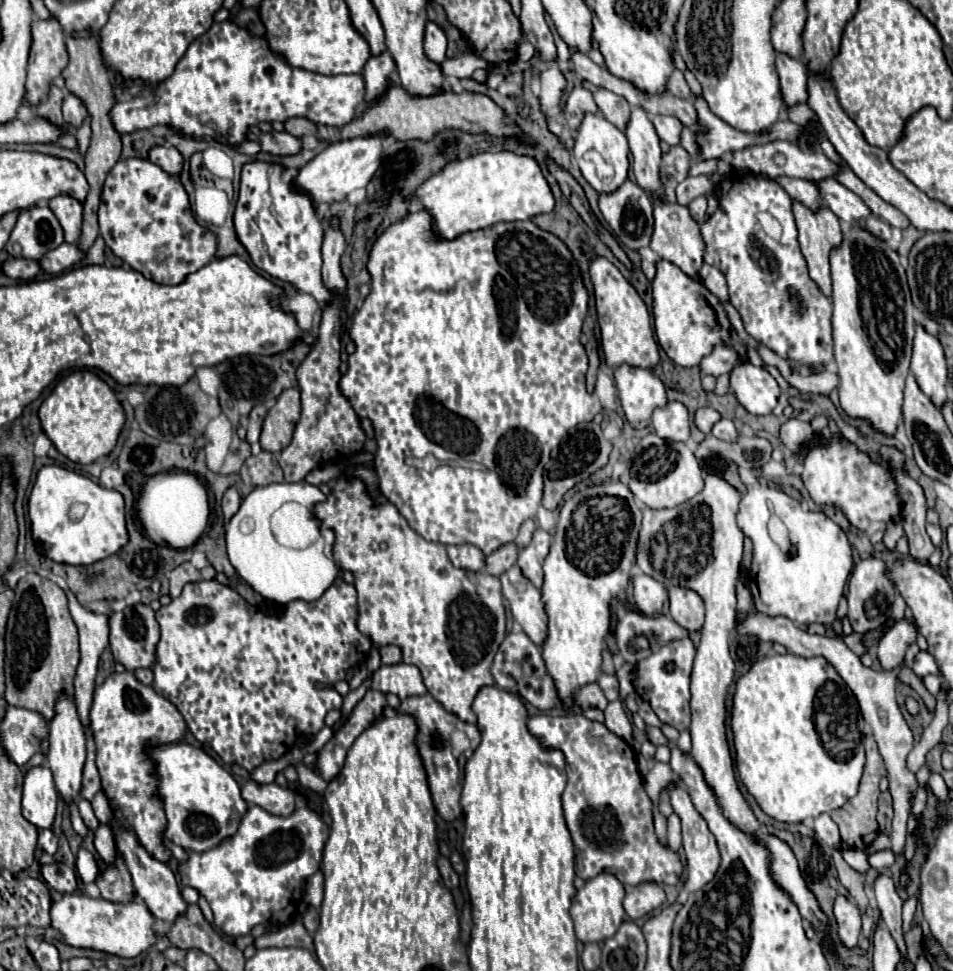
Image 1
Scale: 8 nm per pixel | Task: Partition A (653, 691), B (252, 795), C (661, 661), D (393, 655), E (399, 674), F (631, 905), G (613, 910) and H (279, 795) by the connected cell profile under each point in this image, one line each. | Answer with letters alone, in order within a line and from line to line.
A C
B H
D
E
F
G

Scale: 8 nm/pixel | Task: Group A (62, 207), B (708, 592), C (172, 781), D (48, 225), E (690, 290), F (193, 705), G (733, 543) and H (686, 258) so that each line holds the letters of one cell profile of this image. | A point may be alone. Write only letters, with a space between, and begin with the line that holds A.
A
B G
C
D
E
F
H

